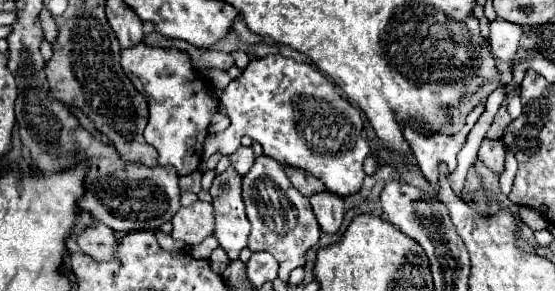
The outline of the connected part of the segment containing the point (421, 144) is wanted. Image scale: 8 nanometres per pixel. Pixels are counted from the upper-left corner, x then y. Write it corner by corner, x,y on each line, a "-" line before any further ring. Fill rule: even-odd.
486,99
481,100
479,105
468,115
466,124
454,136
444,136
444,134
432,134
430,138
420,136
416,130
412,130
410,126
402,124
402,134
406,138
406,142
410,144
410,150
420,166
420,170
424,172
424,178
430,184
438,182
438,164
446,162
448,168
456,168
456,154
460,152
460,148
466,142
466,136
473,128
476,121
485,110

